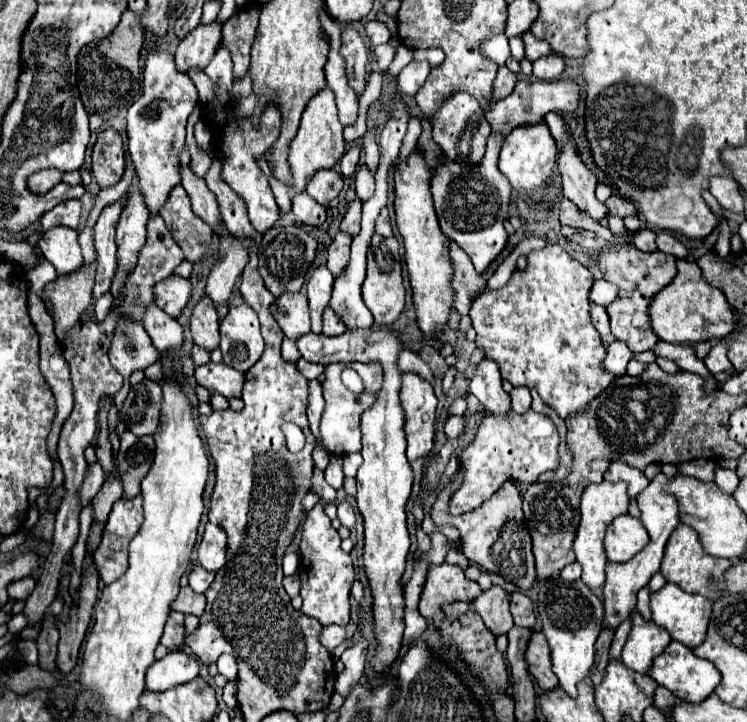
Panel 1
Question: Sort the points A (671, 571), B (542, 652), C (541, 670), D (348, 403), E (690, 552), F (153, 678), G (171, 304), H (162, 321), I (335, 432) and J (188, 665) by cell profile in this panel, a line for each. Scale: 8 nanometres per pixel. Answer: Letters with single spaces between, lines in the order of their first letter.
A E
B C
D I
F J
G
H

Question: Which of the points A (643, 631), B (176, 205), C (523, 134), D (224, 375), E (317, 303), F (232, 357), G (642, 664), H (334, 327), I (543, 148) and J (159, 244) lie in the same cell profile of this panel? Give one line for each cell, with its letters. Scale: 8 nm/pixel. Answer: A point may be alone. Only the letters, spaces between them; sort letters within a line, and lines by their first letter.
A G
B
C I
D
E
F
H
J

